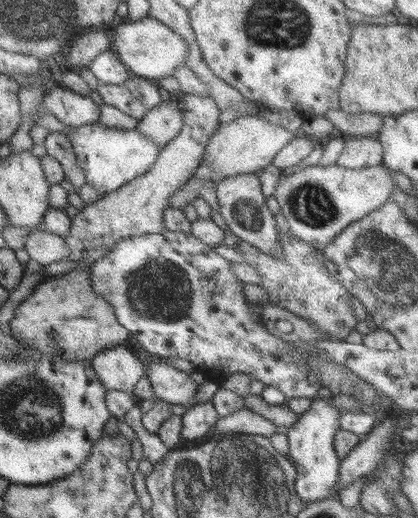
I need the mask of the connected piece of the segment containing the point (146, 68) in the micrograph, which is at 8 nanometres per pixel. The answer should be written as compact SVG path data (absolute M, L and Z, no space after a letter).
M149 16L136 21L119 20L109 29L112 50L127 69L139 78L157 83L167 76L174 76L175 70L183 66L187 60L189 50L185 39L173 32L166 24Z

